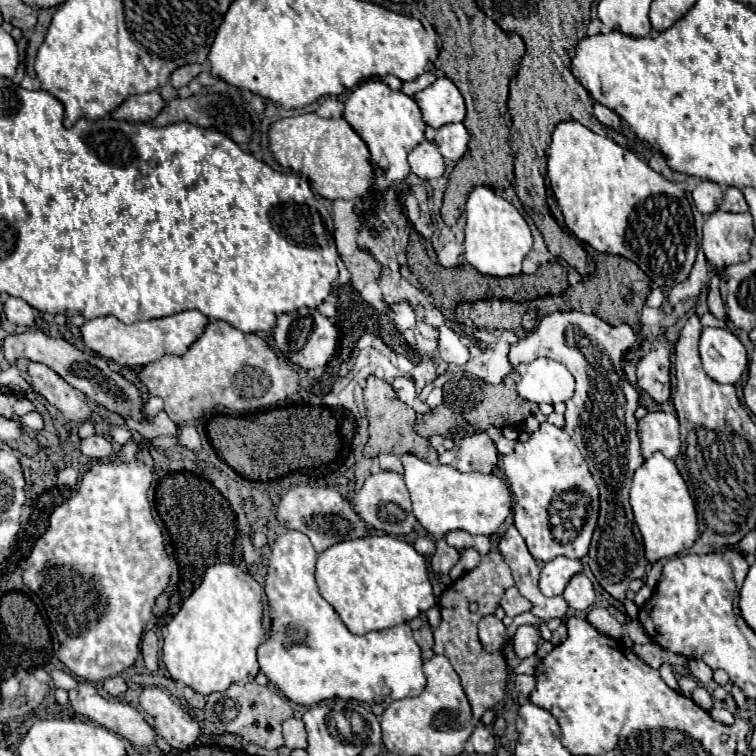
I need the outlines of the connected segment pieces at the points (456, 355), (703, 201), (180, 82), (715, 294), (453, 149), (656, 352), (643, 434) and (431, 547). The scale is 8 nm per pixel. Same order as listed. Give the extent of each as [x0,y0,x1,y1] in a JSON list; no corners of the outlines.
[[438,326,470,366],[692,180,724,214],[170,64,202,88],[708,268,726,320],[436,124,470,162],[636,336,670,402],[638,412,680,460],[414,538,436,556]]

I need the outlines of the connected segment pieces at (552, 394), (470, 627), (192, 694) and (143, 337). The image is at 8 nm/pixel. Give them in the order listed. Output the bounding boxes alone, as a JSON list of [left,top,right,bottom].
[[518,358,574,404],[434,552,514,722],[184,688,206,708],[80,310,208,366]]

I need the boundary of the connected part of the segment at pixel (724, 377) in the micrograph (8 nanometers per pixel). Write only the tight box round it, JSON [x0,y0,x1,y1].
[700,328,748,384]

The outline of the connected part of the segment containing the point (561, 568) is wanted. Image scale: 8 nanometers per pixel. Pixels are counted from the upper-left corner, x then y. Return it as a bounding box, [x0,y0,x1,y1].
[540,556,582,596]

